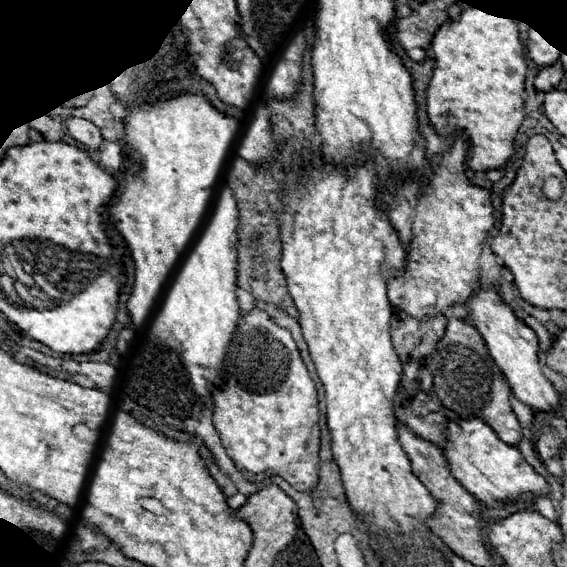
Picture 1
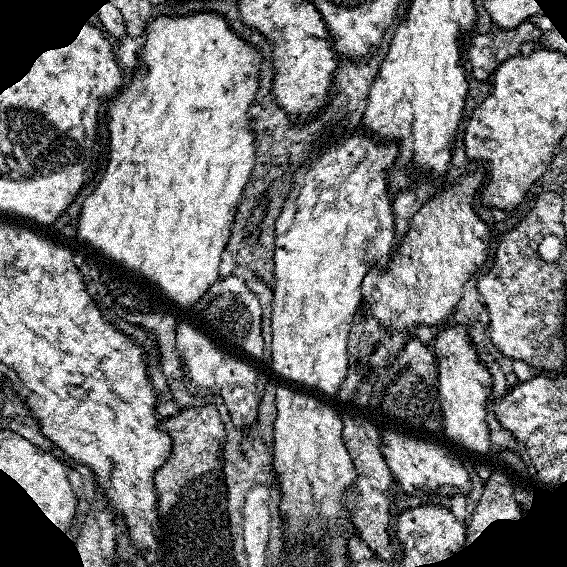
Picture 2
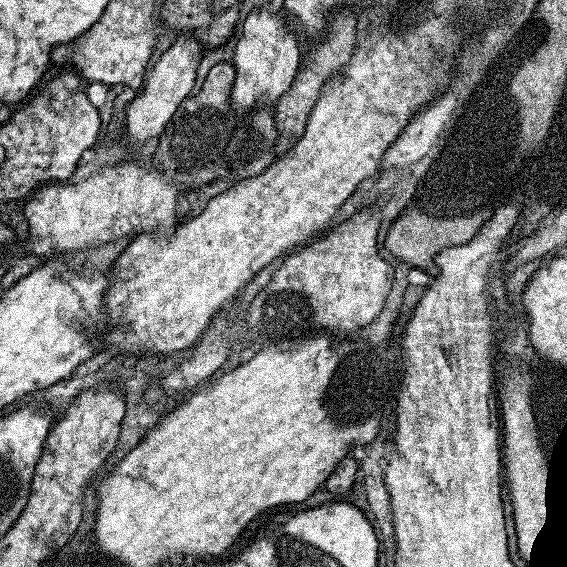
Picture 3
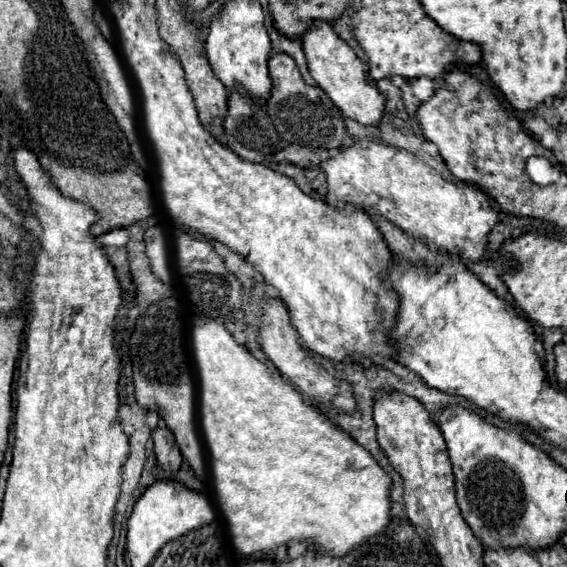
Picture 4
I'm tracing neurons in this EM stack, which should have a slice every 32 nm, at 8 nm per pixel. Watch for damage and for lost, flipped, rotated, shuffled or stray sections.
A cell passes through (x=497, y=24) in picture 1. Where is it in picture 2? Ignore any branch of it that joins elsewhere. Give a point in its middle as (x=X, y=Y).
(x=514, y=132)

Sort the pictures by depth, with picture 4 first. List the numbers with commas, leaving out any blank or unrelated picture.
4, 3, 2, 1

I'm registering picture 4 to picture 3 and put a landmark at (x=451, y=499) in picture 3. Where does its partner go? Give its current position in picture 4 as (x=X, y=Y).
(x=62, y=465)

